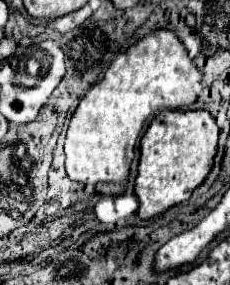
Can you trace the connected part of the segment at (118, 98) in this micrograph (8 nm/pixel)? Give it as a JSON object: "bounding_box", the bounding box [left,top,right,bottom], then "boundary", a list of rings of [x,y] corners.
{"bounding_box":[66,29,202,185],"boundary":[[[170,29],[144,35],[106,69],[104,79],[86,91],[66,133],[66,173],[72,181],[98,185],[128,179],[134,145],[144,123],[166,109],[184,109],[202,91],[202,71],[188,57],[182,41]]]}

